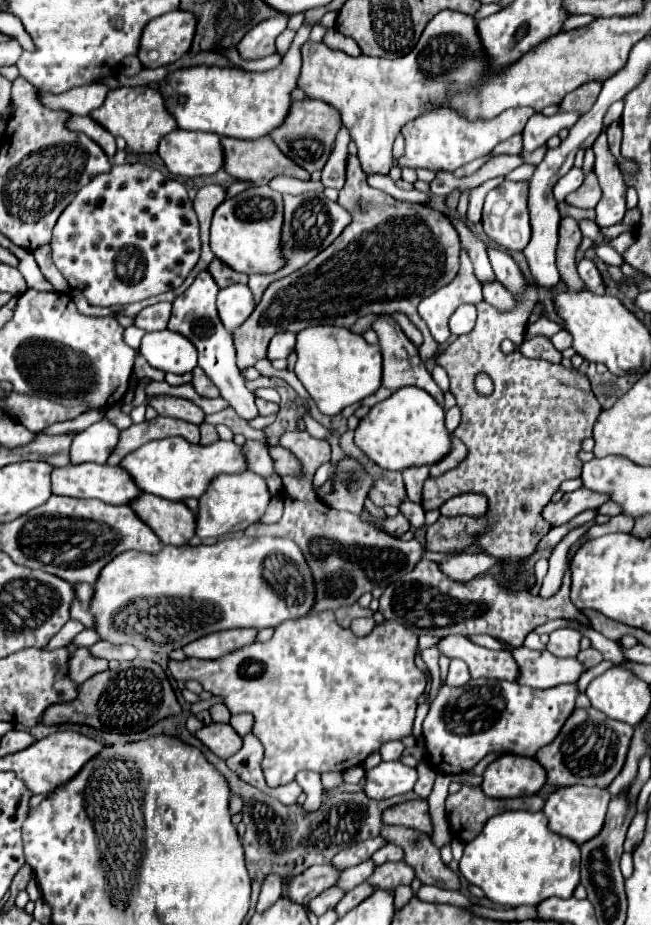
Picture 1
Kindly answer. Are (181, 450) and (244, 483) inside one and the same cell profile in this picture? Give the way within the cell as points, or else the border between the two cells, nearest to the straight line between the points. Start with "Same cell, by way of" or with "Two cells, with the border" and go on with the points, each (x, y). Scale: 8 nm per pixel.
Two cells, with the border (198, 499), (207, 492), (217, 476), (239, 475), (249, 470)

